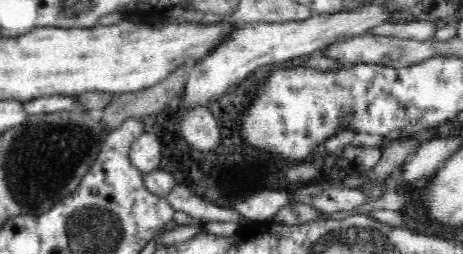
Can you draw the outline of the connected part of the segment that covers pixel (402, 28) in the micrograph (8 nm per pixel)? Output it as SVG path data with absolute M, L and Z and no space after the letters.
M419 17L412 21L404 21L403 23L391 22L390 24L381 24L376 28L369 29L366 34L372 34L374 36L394 36L422 41L434 37L439 27L440 25L435 21L423 21Z

